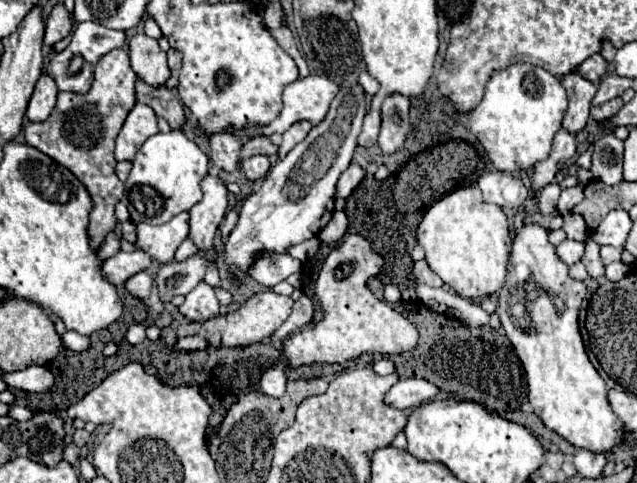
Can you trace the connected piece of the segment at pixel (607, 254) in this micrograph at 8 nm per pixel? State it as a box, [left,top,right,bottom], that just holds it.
[600,245,620,266]

